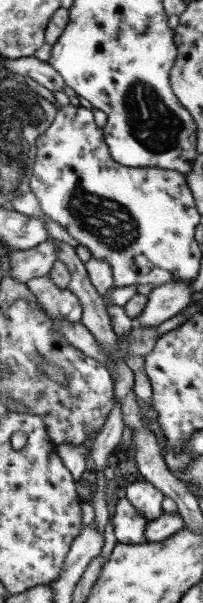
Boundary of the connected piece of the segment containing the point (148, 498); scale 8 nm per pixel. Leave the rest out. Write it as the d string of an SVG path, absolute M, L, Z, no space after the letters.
M137 479L128 485L125 497L146 519L154 520L163 513L164 493L148 479Z

